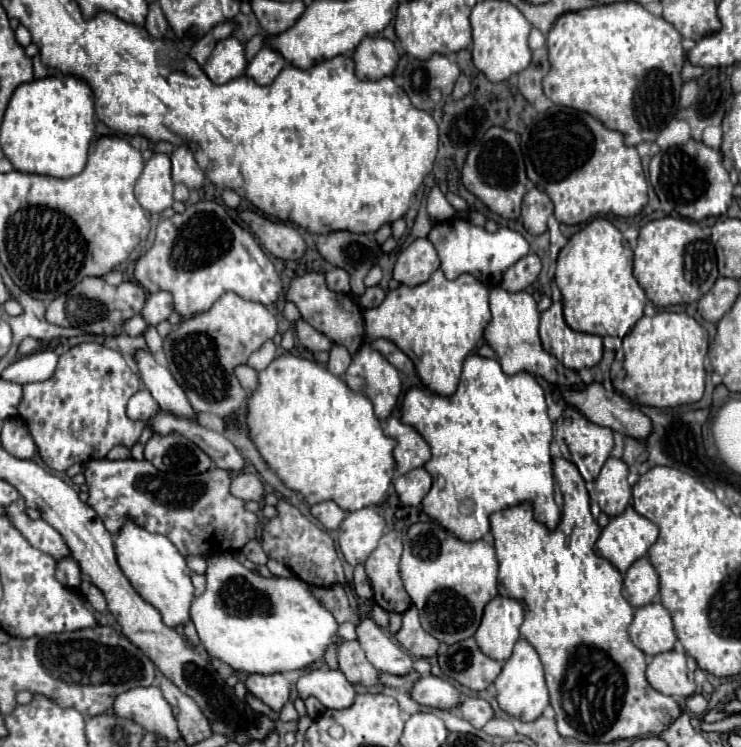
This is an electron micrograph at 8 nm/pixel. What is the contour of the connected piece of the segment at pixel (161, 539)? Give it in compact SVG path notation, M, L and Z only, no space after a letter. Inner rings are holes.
M129 520L115 536L115 552L117 562L135 592L161 612L163 622L171 628L185 626L189 622L189 606L195 594L191 584L191 570L171 540L161 534L151 534Z

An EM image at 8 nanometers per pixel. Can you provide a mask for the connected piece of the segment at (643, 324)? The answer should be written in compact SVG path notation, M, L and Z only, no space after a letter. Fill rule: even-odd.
M657 312L655 316L643 316L631 334L623 338L623 352L619 354L615 364L611 366L613 386L619 394L625 394L631 402L641 406L655 406L655 408L675 408L683 404L693 404L701 400L703 386L705 386L705 368L703 358L707 354L709 334L707 330L689 314L681 312Z

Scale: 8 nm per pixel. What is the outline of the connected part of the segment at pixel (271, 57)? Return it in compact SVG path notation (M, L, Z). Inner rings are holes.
M263 46L257 52L257 56L249 62L247 76L253 78L257 84L267 86L267 84L271 84L277 78L277 74L283 70L285 64L287 64L285 58L275 48Z

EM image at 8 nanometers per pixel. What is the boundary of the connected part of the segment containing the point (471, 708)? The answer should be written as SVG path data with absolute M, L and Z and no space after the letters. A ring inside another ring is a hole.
M465 698L459 704L459 710L461 710L463 718L469 720L477 730L495 718L495 710L491 708L491 704L481 698Z

